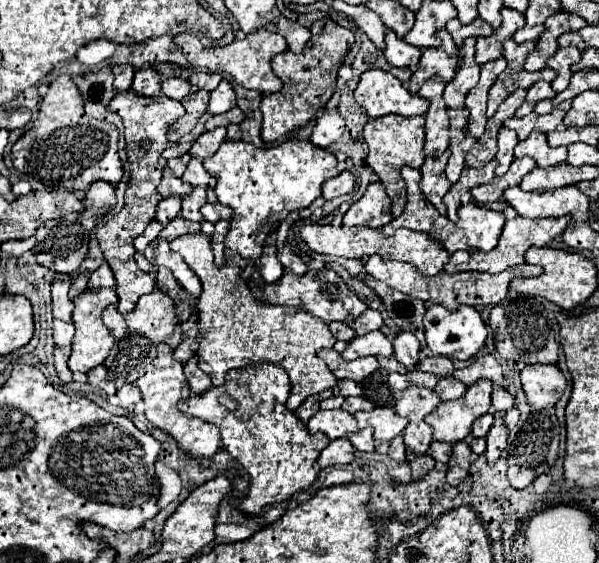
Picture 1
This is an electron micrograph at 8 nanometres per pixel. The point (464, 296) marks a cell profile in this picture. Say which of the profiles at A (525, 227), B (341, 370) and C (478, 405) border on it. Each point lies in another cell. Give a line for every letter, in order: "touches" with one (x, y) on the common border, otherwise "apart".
A: touches (482, 271)
B: apart
C: apart

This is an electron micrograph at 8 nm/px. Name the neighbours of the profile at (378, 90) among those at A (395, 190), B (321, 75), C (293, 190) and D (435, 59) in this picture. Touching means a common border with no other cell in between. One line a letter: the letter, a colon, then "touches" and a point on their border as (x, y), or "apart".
A: touches (398, 114)
B: apart
C: apart
D: touches (410, 91)

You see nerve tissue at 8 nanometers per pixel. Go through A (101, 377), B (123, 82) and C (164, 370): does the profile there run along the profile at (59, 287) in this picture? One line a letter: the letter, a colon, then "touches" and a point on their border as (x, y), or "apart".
A: apart
B: apart
C: apart

